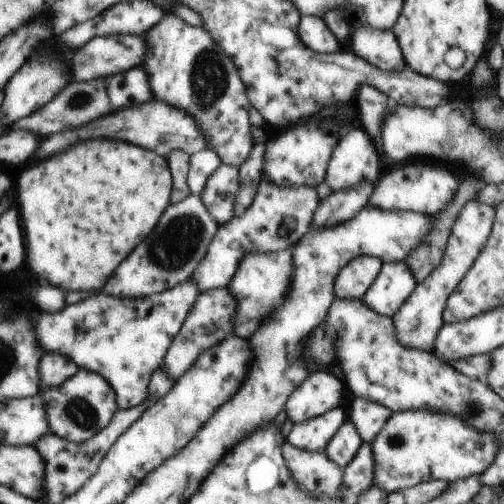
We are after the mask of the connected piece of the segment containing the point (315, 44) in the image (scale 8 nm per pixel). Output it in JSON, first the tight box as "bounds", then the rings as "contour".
{"bounds":[298,16,342,54],"contour":[[[302,16],[300,24],[298,24],[298,36],[310,50],[322,52],[322,54],[338,52],[342,46],[336,42],[334,34],[326,28],[324,20],[316,18],[316,16]]]}

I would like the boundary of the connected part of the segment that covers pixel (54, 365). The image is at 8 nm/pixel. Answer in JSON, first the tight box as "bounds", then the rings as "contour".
{"bounds":[39,352,79,388],"contour":[[[50,352],[39,362],[39,375],[42,388],[60,386],[67,378],[78,372],[79,366],[67,356]]]}

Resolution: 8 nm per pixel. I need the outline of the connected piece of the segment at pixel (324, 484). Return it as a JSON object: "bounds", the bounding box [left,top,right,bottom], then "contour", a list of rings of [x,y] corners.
{"bounds":[282,442,343,497],"contour":[[[288,442],[282,445],[282,454],[296,482],[315,497],[338,497],[343,481],[343,469],[332,462],[323,451],[300,450]]]}

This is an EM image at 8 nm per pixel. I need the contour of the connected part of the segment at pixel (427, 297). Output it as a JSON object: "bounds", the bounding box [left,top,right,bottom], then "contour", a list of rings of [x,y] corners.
{"bounds":[392,199,495,352],"contour":[[[476,199],[467,202],[461,208],[457,219],[452,225],[441,263],[430,273],[428,278],[416,285],[414,292],[392,317],[396,340],[404,348],[433,352],[438,331],[445,323],[443,321],[443,312],[446,308],[447,300],[452,292],[455,291],[456,286],[466,276],[466,273],[470,270],[476,258],[478,258],[480,251],[487,243],[494,219],[495,208]]]}

